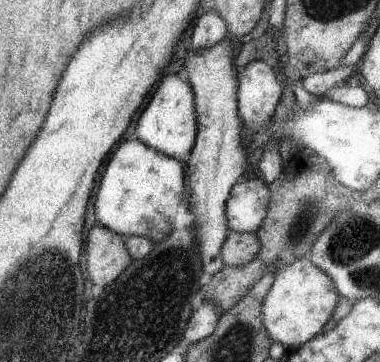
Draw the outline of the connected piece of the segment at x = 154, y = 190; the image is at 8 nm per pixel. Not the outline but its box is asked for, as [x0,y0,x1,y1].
[96,139,185,243]

